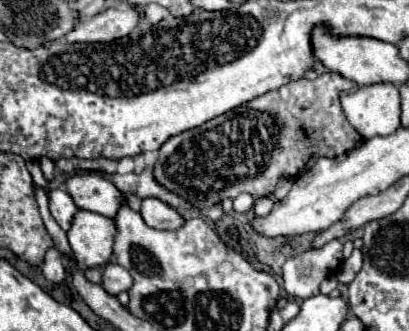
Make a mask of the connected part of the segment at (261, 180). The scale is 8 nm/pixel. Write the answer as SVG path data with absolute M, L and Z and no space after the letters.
M322 73L314 81L296 79L280 87L278 91L268 91L266 95L260 95L246 105L214 117L202 127L170 137L160 147L158 161L154 165L154 179L158 185L176 193L196 209L214 207L224 199L234 199L238 193L250 193L254 199L272 195L280 179L298 179L306 169L314 165L320 155L336 157L362 143L362 137L348 123L340 107L340 95L350 93L356 87L358 85L354 81L342 77L340 73Z

